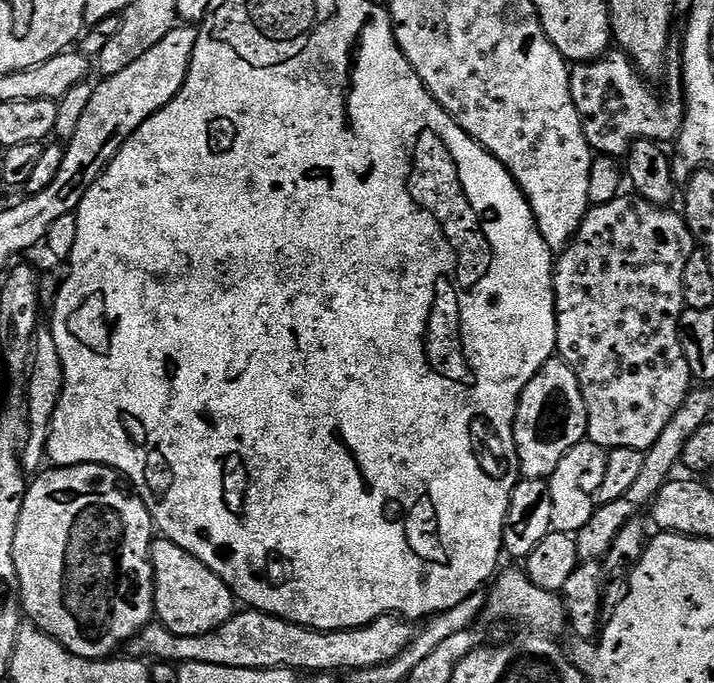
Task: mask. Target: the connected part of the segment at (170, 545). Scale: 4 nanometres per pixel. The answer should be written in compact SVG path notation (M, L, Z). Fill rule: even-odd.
M153 539L152 581L156 603L155 619L169 628L175 636L206 634L225 624L237 611L238 601L228 584L173 540Z

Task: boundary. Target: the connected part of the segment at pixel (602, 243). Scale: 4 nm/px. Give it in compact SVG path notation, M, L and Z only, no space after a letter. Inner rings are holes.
M629 195L589 207L571 244L555 261L556 352L578 378L588 415L587 439L605 450L633 448L645 453L658 442L658 434L674 418L674 410L682 406L694 384L682 354L680 315L685 309L682 273L698 245L679 211Z

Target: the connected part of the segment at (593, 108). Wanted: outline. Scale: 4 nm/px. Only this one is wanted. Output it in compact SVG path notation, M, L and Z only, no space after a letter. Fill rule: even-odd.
M609 50L596 60L576 62L570 68L570 94L574 98L574 106L578 110L578 118L582 118L582 134L586 134L586 142L593 153L601 156L620 158L627 153L636 140L648 139L657 142L675 141L680 134L684 121L684 94L679 83L668 88L668 97L659 100L648 89L649 81L641 76L639 70L632 65L629 56L619 50Z

